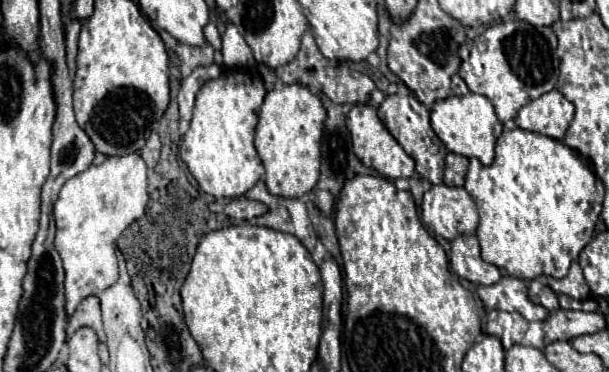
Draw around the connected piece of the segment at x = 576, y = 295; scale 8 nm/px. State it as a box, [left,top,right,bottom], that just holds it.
[547,263,591,301]

